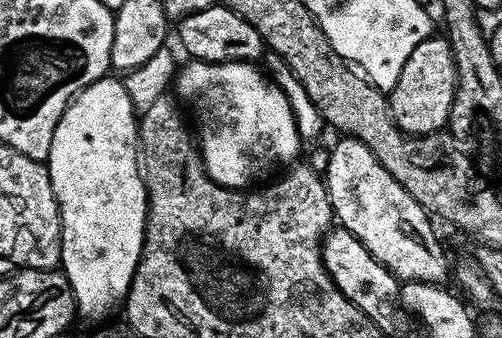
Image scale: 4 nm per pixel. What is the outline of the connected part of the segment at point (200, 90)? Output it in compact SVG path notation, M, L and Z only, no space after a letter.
M188 59L186 63L184 68L182 65L178 69L173 80L173 88L179 91L180 101L195 100L195 112L199 115L197 140L201 145L203 165L207 167L211 179L216 180L222 188L243 190L248 185L255 186L266 181L272 175L270 172L274 168L279 168L282 164L294 165L300 159L301 139L297 122L293 118L293 110L289 110L289 98L285 98L285 94L275 81L258 63L234 60L214 64L192 59Z

